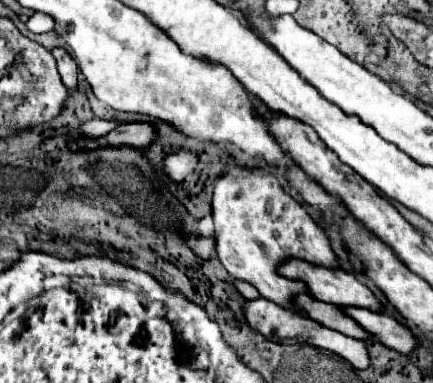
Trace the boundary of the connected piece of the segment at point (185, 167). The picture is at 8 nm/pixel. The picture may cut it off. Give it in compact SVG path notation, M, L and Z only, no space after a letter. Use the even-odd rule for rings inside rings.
M178 151L178 153L172 153L172 155L168 155L166 157L166 161L164 161L164 171L166 171L166 175L172 179L172 181L176 181L176 183L180 183L180 181L184 181L186 179L186 175L190 175L192 171L194 171L194 167L197 166L198 163L198 154L194 153L194 151Z

